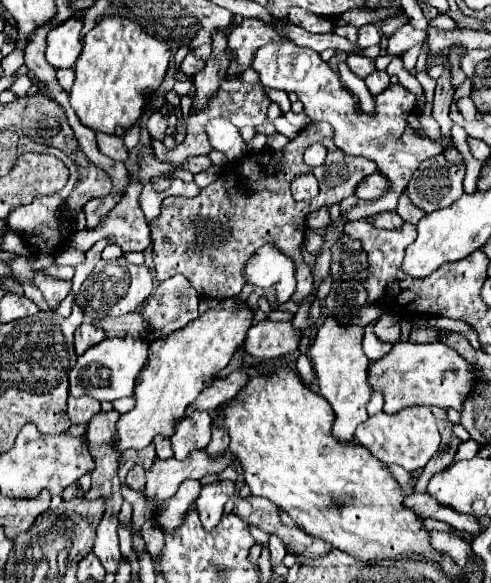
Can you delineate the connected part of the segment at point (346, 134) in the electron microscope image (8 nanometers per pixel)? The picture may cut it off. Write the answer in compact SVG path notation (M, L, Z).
M276 42L276 44L268 44L264 48L260 48L256 52L254 64L252 68L256 72L260 72L260 82L266 88L274 88L274 90L284 90L284 92L294 92L298 96L298 100L304 104L304 112L312 122L330 122L332 130L334 130L334 144L344 150L344 154L350 156L364 156L370 158L372 162L376 162L378 172L384 174L384 178L388 180L388 192L376 200L358 200L350 210L346 210L344 214L340 214L336 220L330 220L326 224L326 236L324 236L324 244L320 248L320 254L316 256L316 266L312 268L312 276L314 276L314 294L306 296L300 304L300 310L294 314L292 326L296 330L306 332L314 322L310 320L310 306L316 300L316 290L322 284L322 280L330 274L330 264L332 264L332 246L338 242L340 234L344 232L344 224L346 222L354 222L378 212L386 212L386 210L396 210L398 198L404 192L408 178L414 174L414 170L426 160L426 158L434 158L438 154L444 152L444 148L436 142L432 142L426 136L416 116L416 96L406 90L400 84L390 84L382 94L374 96L374 118L364 116L364 112L358 108L354 96L350 90L346 90L346 86L340 82L338 72L334 72L330 68L330 64L326 64L320 54L308 50L308 48L300 48L294 42Z

